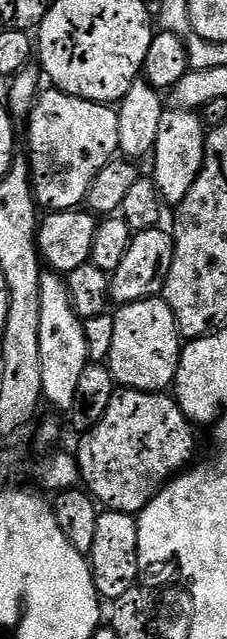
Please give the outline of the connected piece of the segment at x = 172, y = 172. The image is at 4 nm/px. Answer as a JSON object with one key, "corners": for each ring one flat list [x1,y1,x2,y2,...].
{"corners":[[163,109,160,132,156,132,156,144,152,151,152,159,154,158,152,177,158,195,167,207,177,208,184,200,184,196,188,196,192,184,196,184,206,155,207,133,207,127,195,111]]}

